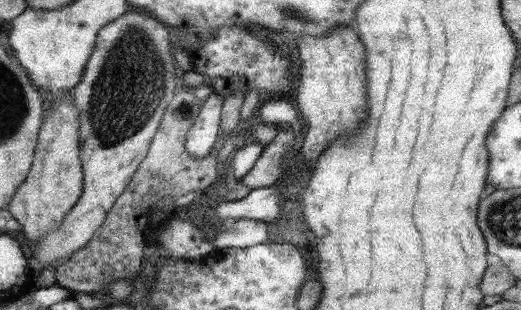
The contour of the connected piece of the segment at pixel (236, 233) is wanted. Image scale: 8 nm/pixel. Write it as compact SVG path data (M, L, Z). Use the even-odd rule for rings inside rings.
M238 219L232 221L232 228L224 232L216 232L210 241L212 248L247 248L256 244L263 244L266 240L266 224L252 219Z

